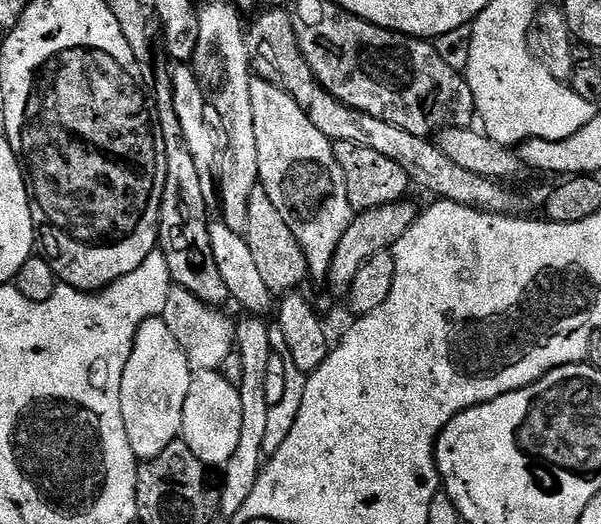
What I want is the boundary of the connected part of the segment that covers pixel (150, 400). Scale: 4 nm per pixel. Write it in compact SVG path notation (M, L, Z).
M160 317L149 318L137 330L125 374L121 374L121 414L125 418L125 434L133 446L136 461L157 458L170 444L180 439L186 395L193 373L185 350L173 338L173 330Z

